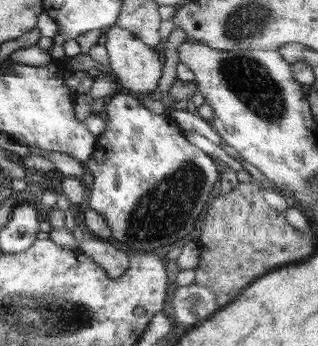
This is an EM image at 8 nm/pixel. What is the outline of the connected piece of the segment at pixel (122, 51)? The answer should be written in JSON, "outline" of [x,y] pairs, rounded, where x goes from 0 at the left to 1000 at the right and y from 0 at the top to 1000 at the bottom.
{"outline":[[[368,72],[340,84],[327,133],[343,156],[349,217],[365,223],[377,263],[421,275],[425,269],[469,272],[478,260],[491,260],[497,231],[509,220],[509,179],[475,133],[459,130],[418,95],[387,87]]]}

